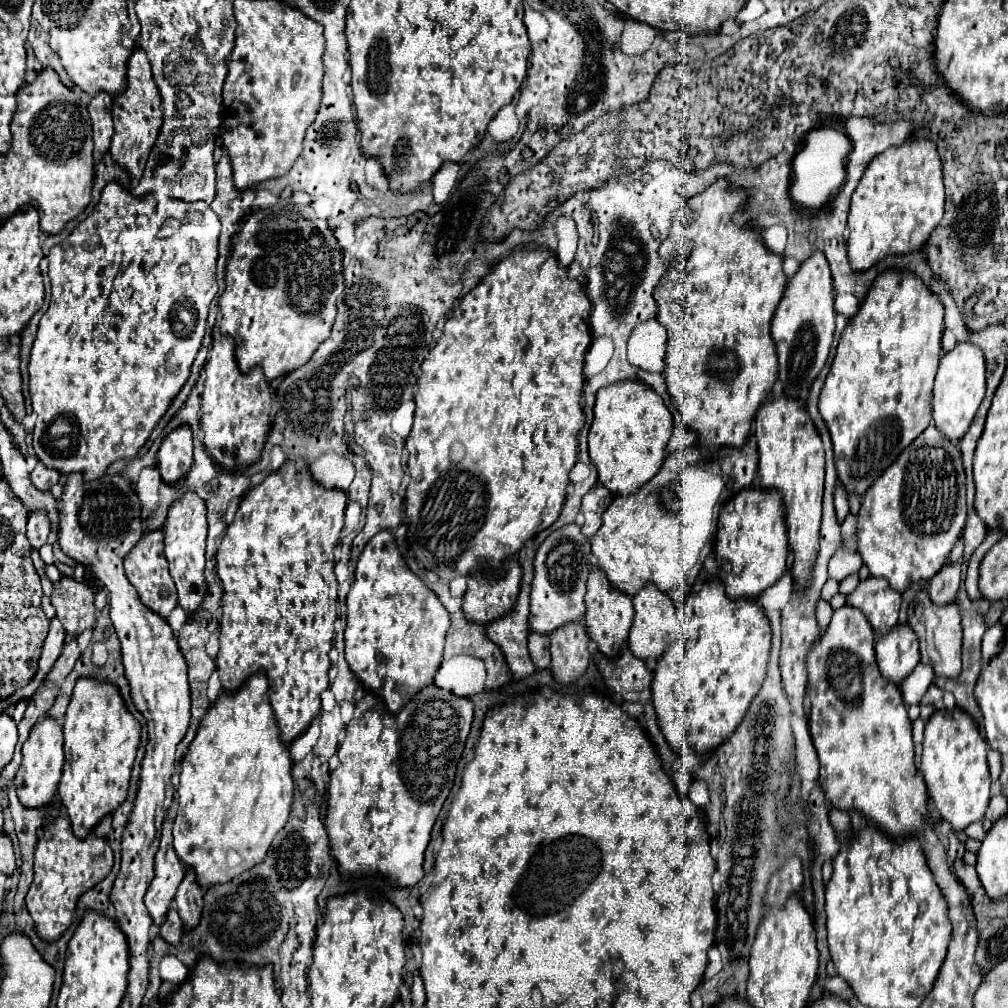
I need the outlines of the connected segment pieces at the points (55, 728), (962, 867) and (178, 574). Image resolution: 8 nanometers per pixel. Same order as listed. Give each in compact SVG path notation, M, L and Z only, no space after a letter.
M42 716L36 726L30 730L30 738L28 742L24 742L22 748L22 764L14 776L14 786L16 786L16 794L20 798L20 802L24 802L24 806L36 808L36 806L44 806L52 800L56 788L58 788L58 780L62 774L62 764L64 764L64 732L62 732L62 720L50 718L50 716Z
M956 860L952 868L954 868L956 878L960 878L960 884L966 888L968 894L974 894L980 888L980 878L974 866L968 866L964 860Z
M186 490L168 510L168 518L164 524L164 554L170 562L170 574L178 588L178 604L184 608L186 614L200 608L202 596L206 592L204 580L204 556L206 556L206 504L200 496L192 490Z

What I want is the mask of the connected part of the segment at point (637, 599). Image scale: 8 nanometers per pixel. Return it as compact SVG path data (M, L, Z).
M648 582L648 586L644 586L636 596L634 596L634 622L630 628L630 636L628 636L628 646L630 650L638 656L638 658L658 658L658 654L662 650L666 650L668 642L672 642L672 638L678 636L680 624L678 624L678 616L676 616L676 608L672 604L672 600L668 598L666 592L658 590L656 584Z

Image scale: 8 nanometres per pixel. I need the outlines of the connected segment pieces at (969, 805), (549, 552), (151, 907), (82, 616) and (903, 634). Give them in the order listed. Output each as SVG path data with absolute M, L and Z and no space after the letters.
M938 710L930 716L924 730L924 750L920 772L924 776L928 796L934 802L940 816L952 824L952 828L964 830L972 822L984 818L990 800L990 772L986 762L986 740L962 710Z
M566 524L552 532L538 548L534 560L534 584L530 592L530 630L548 634L566 622L580 620L586 612L584 594L590 568L590 542L580 534L580 526Z
M174 800L170 810L166 812L164 826L162 826L160 848L156 852L156 862L154 862L154 880L144 896L144 904L154 920L154 928L162 926L168 906L176 894L176 888L184 878L184 866L172 846L172 822L176 818L176 808L178 808L178 802Z
M62 576L54 582L52 606L60 618L66 634L78 636L86 628L94 628L94 592L76 578Z
M896 624L888 634L882 634L876 642L876 660L880 672L900 684L912 668L920 662L918 636L910 624Z

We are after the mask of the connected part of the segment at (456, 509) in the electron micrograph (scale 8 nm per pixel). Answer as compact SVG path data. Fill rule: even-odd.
M514 248L506 258L502 258L500 262L496 262L490 272L478 282L476 288L472 288L460 302L458 302L458 308L454 310L452 318L448 318L448 322L444 324L442 328L442 336L438 338L436 346L430 350L430 356L422 362L422 374L418 378L418 396L414 398L416 402L416 412L414 412L414 426L406 438L406 450L408 450L408 472L410 472L410 484L408 484L408 490L406 490L406 514L410 518L410 530L408 530L408 542L412 546L412 550L416 552L416 556L424 562L424 566L432 572L438 574L438 578L442 580L452 580L456 576L468 576L472 570L484 570L486 566L490 568L500 568L500 564L508 558L512 558L514 554L518 554L518 550L522 548L524 540L526 538L532 538L536 536L538 532L546 530L560 514L562 510L562 504L564 504L564 498L566 498L566 488L570 484L568 480L568 472L572 470L574 462L576 462L576 448L578 448L578 432L580 428L584 426L584 414L582 414L582 408L580 408L580 402L582 402L582 390L584 390L584 374L582 374L582 368L584 368L584 356L586 356L586 350L590 346L590 308L592 308L592 302L582 286L582 282L578 278L570 278L568 276L568 268L560 268L560 262L558 258L550 252L550 250L542 250L542 248ZM460 442L462 448L464 448L464 458L460 462L452 462L450 458L450 448L452 444Z

